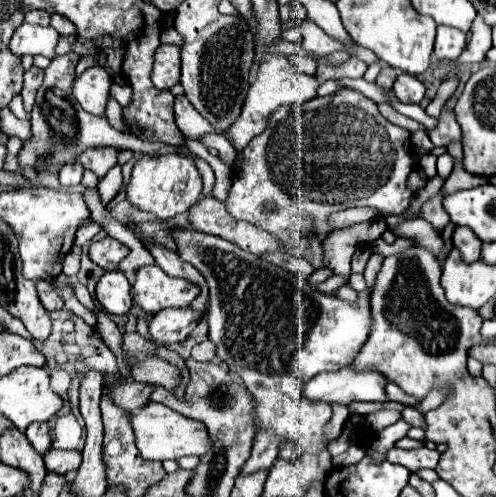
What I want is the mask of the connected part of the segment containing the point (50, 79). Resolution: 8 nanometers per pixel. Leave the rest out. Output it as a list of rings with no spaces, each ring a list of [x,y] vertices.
[[[75,52],[55,56],[51,64],[45,70],[45,80],[41,88],[37,90],[35,106],[31,112],[31,138],[23,142],[23,148],[17,154],[19,168],[31,166],[35,172],[45,172],[55,166],[55,172],[59,172],[65,164],[75,162],[75,156],[83,152],[83,148],[101,148],[101,146],[115,146],[115,148],[129,148],[133,152],[159,152],[159,154],[191,154],[187,148],[181,146],[167,146],[167,144],[153,144],[153,142],[143,142],[133,134],[123,134],[117,132],[115,128],[109,126],[109,122],[103,116],[93,116],[79,108],[79,102],[71,94],[73,80],[75,80],[75,66],[79,62],[79,56]]]

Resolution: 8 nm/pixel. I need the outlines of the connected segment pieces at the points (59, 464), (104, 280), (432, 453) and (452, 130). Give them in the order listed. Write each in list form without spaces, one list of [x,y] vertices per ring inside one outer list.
[[[51,448],[43,454],[43,462],[45,462],[47,472],[59,474],[59,476],[65,476],[67,472],[73,472],[75,468],[79,468],[79,460],[81,460],[81,454],[77,450]]]
[[[105,272],[97,284],[97,300],[109,314],[125,314],[131,308],[131,286],[123,272]]]
[[[427,446],[417,448],[417,450],[401,450],[401,448],[391,448],[387,454],[387,460],[393,464],[401,464],[407,470],[415,472],[419,468],[435,468],[439,460],[437,450],[429,450]]]
[[[443,108],[441,116],[439,116],[439,126],[435,130],[429,132],[429,138],[435,146],[449,146],[451,142],[461,142],[461,128],[453,116],[451,110]]]

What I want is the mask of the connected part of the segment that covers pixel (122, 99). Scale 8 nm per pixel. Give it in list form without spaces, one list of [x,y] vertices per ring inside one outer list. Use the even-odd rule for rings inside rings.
[[[111,84],[110,95],[121,105],[127,106],[132,101],[132,89],[129,85]]]

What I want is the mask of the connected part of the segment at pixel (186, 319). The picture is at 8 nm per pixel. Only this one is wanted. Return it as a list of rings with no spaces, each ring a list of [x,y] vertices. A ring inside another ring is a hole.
[[[165,308],[149,322],[149,334],[157,344],[177,344],[197,326],[199,314],[191,308]]]

